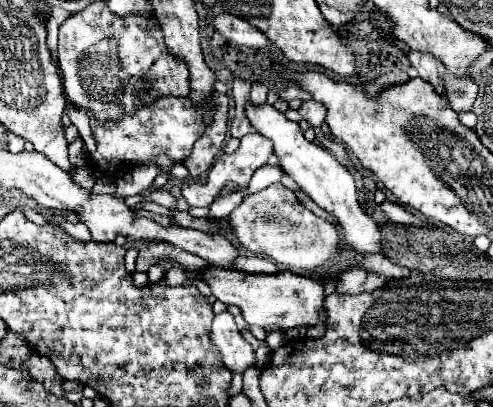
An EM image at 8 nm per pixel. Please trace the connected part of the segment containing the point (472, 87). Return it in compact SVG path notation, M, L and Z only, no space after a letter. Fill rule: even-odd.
M443 74L443 88L445 88L445 98L449 100L451 108L455 112L467 112L471 110L471 104L475 102L477 96L477 82L453 74Z

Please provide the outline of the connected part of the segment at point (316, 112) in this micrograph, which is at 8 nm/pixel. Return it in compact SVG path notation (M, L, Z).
M307 100L307 102L303 102L301 104L301 108L299 108L299 114L313 126L313 128L317 128L317 126L321 126L323 124L323 118L325 118L325 108L321 106L321 104L315 104L313 100Z

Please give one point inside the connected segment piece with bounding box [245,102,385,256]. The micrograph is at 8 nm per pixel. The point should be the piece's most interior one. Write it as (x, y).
(328, 183)

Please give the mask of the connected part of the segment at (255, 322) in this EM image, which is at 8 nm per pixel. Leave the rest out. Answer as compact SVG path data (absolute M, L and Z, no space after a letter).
M209 266L201 270L201 280L211 288L211 294L219 302L239 306L249 326L281 326L283 330L287 330L299 324L311 326L317 320L325 320L323 284L289 270L277 274L247 274Z

